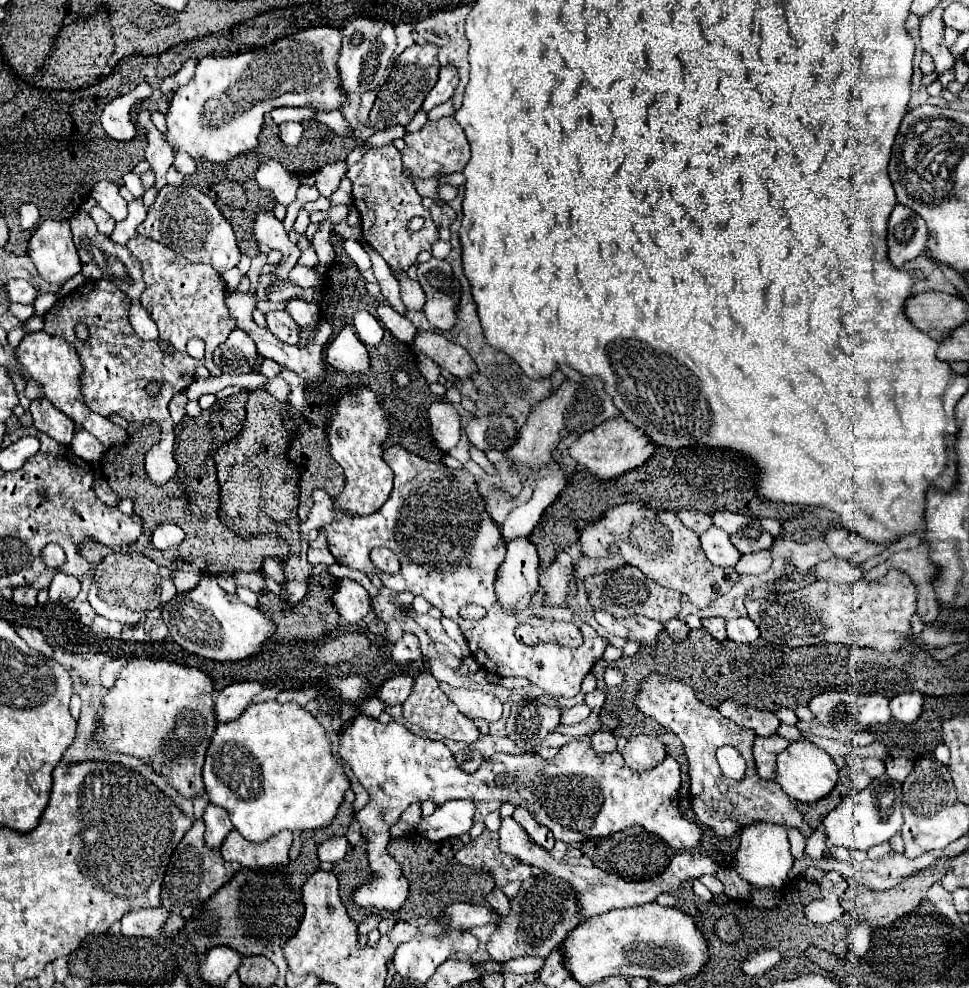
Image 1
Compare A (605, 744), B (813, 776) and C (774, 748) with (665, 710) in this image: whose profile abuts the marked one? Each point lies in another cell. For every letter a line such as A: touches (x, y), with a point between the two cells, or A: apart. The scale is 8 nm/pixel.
A: apart
B: touches (784, 792)
C: touches (754, 763)

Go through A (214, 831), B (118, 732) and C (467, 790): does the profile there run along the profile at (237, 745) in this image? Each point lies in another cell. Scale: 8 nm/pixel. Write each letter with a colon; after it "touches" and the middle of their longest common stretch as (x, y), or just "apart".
A: touches (226, 811)
B: touches (204, 759)
C: touches (341, 761)

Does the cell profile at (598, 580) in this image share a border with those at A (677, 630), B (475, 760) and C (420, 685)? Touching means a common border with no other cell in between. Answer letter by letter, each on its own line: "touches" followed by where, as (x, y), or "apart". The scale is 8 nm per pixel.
A: touches (669, 619)
B: apart
C: apart

